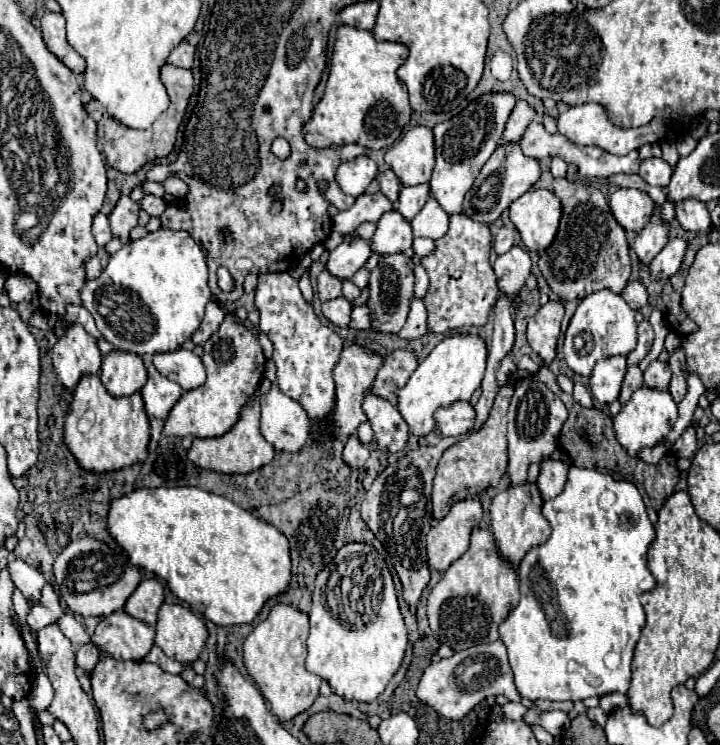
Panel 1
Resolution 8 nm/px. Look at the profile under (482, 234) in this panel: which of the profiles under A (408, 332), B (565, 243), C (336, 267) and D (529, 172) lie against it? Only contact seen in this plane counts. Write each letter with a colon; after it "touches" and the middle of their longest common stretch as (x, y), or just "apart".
A: touches (426, 314)
B: apart
C: apart
D: touches (473, 219)

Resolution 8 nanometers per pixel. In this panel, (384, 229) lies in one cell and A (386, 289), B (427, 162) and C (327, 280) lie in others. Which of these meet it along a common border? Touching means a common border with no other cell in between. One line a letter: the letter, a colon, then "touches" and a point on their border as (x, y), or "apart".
A: touches (392, 252)
B: apart
C: apart

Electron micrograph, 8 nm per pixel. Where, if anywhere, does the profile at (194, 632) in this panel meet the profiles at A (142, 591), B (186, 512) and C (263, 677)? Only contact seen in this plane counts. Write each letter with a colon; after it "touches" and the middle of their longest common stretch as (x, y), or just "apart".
A: touches (156, 615)
B: touches (192, 610)
C: apart

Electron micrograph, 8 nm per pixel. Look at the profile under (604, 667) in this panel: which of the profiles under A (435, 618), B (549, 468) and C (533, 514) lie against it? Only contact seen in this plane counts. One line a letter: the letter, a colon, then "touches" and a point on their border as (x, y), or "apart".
A: touches (515, 607)
B: touches (563, 486)
C: touches (542, 542)

